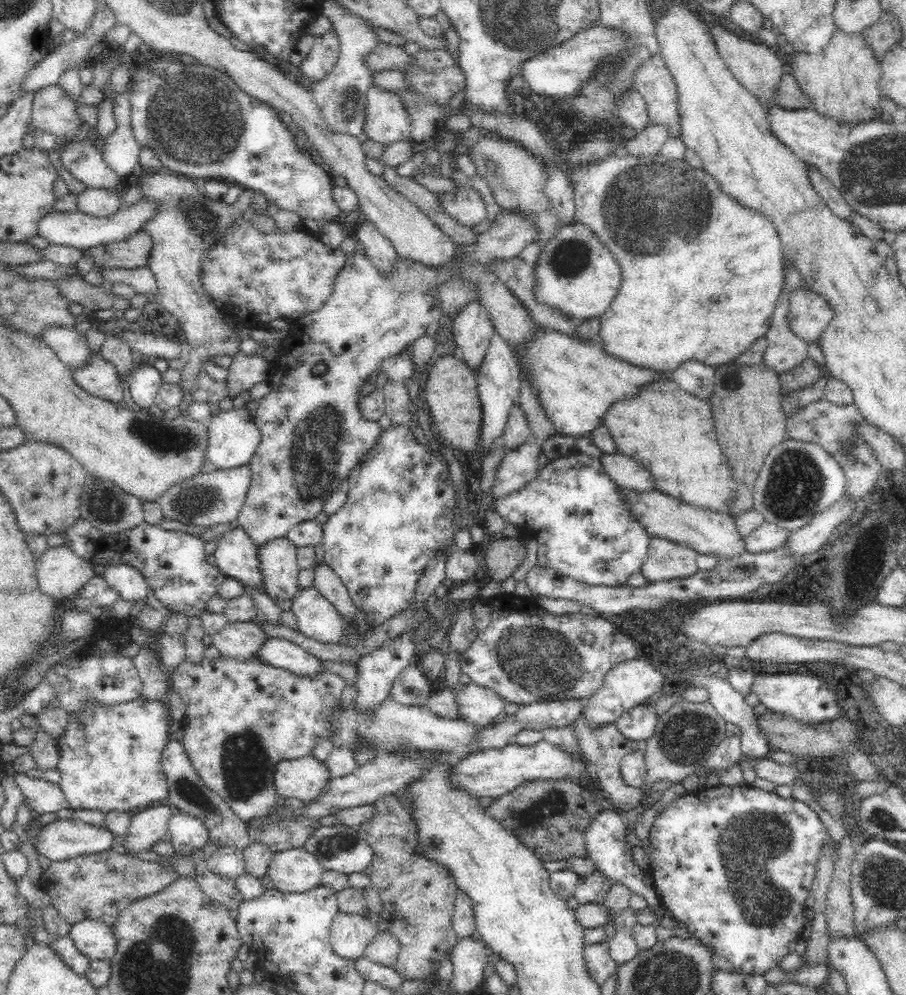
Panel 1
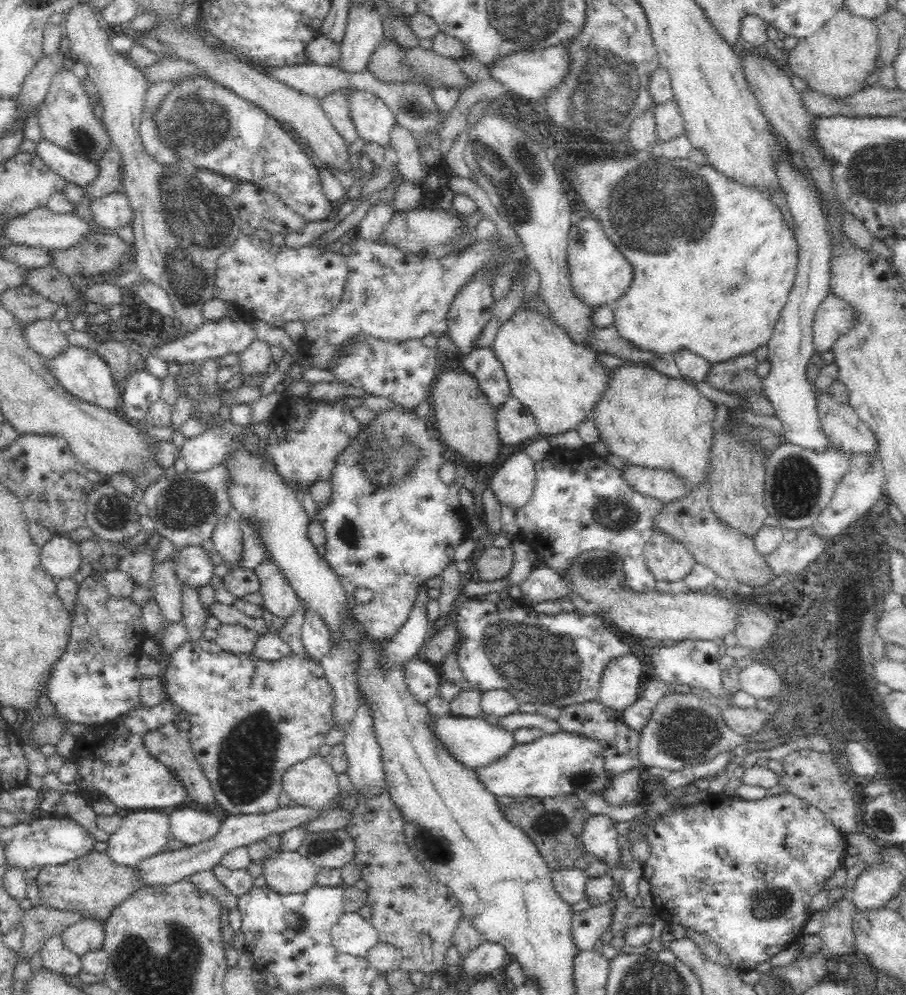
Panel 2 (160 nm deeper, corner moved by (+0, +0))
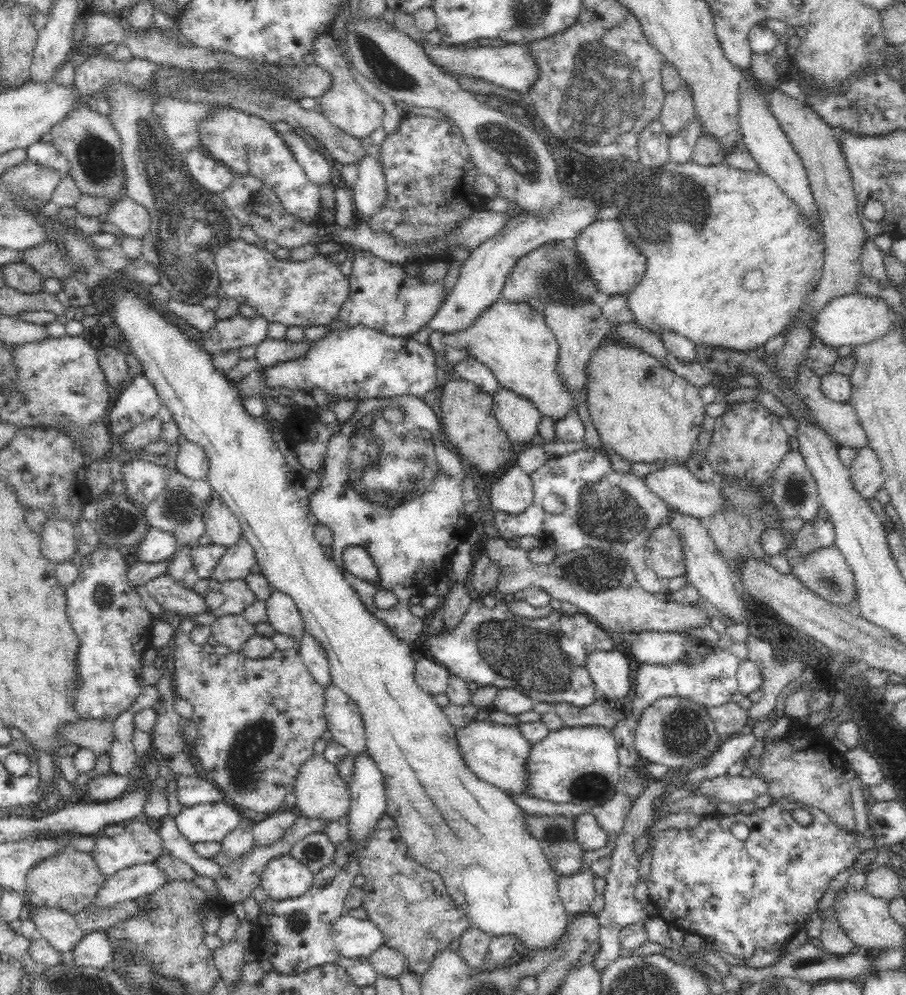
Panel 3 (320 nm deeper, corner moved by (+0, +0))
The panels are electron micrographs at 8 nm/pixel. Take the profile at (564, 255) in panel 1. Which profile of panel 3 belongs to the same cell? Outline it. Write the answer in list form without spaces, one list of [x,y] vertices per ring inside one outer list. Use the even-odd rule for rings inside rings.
[[[618,218],[598,219],[590,226],[584,228],[582,232],[574,239],[578,256],[584,263],[585,271],[590,274],[592,280],[596,282],[598,290],[607,297],[612,294],[628,294],[642,280],[647,269],[647,260],[644,253],[626,236],[623,226]]]

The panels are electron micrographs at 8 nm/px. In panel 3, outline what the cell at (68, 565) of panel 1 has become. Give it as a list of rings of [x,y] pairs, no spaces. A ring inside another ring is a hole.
[[[46,518],[40,532],[40,548],[43,555],[54,563],[71,560],[76,550],[74,525],[65,518]]]

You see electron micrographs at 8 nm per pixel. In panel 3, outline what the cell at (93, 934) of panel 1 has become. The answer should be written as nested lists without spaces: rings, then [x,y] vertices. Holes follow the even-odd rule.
[[[28,902],[24,907],[24,917],[30,918],[35,925],[35,935],[44,938],[58,953],[68,952],[84,936],[85,932],[78,926],[75,915],[57,907],[40,907]]]

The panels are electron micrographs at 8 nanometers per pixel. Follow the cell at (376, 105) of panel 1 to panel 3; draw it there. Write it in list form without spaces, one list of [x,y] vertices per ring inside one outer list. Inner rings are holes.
[[[329,32],[321,34],[314,39],[311,52],[315,58],[314,64],[328,71],[330,79],[332,79],[332,84],[317,99],[317,109],[328,119],[328,123],[356,139],[364,138],[379,126],[382,127],[384,116],[382,105],[368,95],[356,79],[350,75],[350,69],[338,51],[338,41]]]

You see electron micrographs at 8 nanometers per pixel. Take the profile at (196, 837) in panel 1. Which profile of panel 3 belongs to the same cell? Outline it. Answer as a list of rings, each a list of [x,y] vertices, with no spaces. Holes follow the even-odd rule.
[[[227,802],[185,806],[176,816],[179,832],[194,842],[221,842],[243,819],[241,810]]]

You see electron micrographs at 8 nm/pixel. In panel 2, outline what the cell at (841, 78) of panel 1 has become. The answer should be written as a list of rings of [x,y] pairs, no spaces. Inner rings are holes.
[[[843,4],[818,30],[798,42],[793,49],[788,49],[786,69],[792,76],[796,75],[806,80],[806,84],[811,90],[821,92],[832,98],[850,96],[852,92],[858,92],[865,87],[862,84],[866,84],[868,74],[880,70],[878,31],[872,18],[856,16],[846,9]]]

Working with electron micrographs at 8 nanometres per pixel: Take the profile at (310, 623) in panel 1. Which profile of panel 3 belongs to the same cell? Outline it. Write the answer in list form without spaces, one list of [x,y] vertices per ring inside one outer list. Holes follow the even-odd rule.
[[[304,633],[298,651],[302,662],[312,675],[312,679],[324,690],[332,685],[329,660],[325,655],[324,648],[316,642],[316,639],[312,638],[312,635]]]

